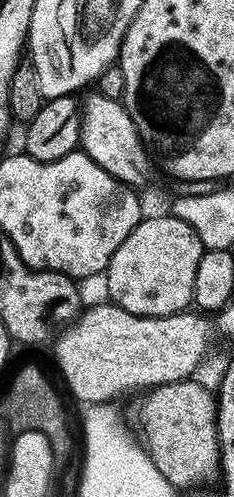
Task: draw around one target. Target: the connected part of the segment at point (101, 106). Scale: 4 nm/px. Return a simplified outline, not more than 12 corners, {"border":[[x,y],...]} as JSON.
{"border":[[84,99],[80,149],[127,186],[153,178],[154,159],[128,110]]}

